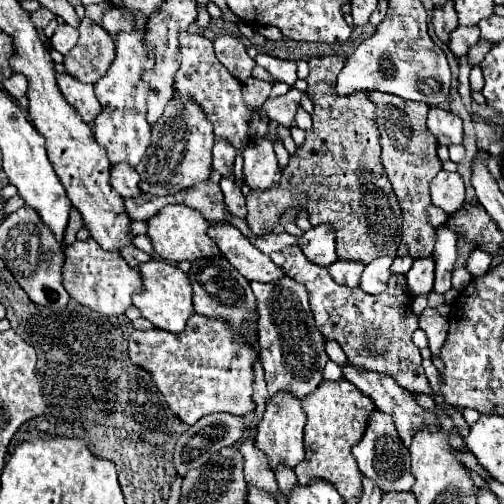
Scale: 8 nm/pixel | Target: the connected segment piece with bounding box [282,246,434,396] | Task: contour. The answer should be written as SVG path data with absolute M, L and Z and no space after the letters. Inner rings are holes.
M288 246L282 250L282 254L286 256L286 262L282 266L284 274L298 278L298 282L308 290L316 328L326 340L334 340L342 346L350 366L358 370L388 374L398 382L398 386L408 392L428 396L434 394L422 368L420 350L412 344L412 332L418 328L418 318L412 310L412 294L408 290L406 276L392 274L388 288L378 296L370 296L362 288L336 284L328 270L324 266L308 262L298 246Z

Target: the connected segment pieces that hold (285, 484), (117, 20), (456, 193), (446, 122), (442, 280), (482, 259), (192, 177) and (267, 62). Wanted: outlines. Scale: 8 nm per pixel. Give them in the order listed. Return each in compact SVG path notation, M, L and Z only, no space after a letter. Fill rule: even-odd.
M280 464L276 468L276 480L278 480L278 490L282 492L282 496L288 498L290 492L292 492L292 488L296 486L296 474L294 474L294 470L288 468L288 466L284 466L284 464Z
M112 8L104 14L104 20L102 20L102 26L108 34L120 34L120 32L132 32L134 30L134 24L132 24L132 18L128 16L128 12L124 12L122 8Z
M440 170L430 180L430 196L432 204L442 208L446 214L454 214L464 204L464 184L458 172Z
M430 108L426 118L426 128L434 134L438 144L444 146L462 144L462 120L448 110Z
M438 228L438 240L434 246L434 260L436 260L436 280L434 280L434 288L432 292L436 294L446 294L452 288L450 276L452 276L452 268L456 262L456 234L452 234L452 230L448 228Z
M476 248L476 250L472 252L472 256L468 258L468 262L466 262L466 268L468 268L468 272L476 278L476 276L482 276L482 274L488 272L490 262L492 262L492 256L486 254L484 250Z
M174 98L166 106L160 122L152 126L150 146L136 166L136 172L140 174L140 192L152 196L168 196L192 188L202 180L208 180L212 170L212 146L212 124L204 118L200 106L192 106L192 102L180 102L180 98Z
M256 54L256 64L266 68L278 82L286 82L288 86L294 86L294 82L298 80L296 62L292 60L280 60L268 54Z

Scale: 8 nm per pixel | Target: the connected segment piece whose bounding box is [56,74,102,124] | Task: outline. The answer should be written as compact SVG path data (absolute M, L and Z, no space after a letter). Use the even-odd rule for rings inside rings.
M58 74L56 84L58 84L60 92L64 94L66 102L80 114L80 118L86 124L90 124L102 112L102 106L94 96L92 84L84 84L70 74Z

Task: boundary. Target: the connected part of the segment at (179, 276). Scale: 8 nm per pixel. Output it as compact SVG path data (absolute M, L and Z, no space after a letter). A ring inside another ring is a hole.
M148 260L138 266L138 272L142 276L144 292L134 294L132 304L140 310L142 318L146 318L148 322L152 322L160 330L168 330L168 332L184 330L186 320L194 314L192 288L188 286L188 278L184 278L184 272L178 266L168 264L164 260Z

